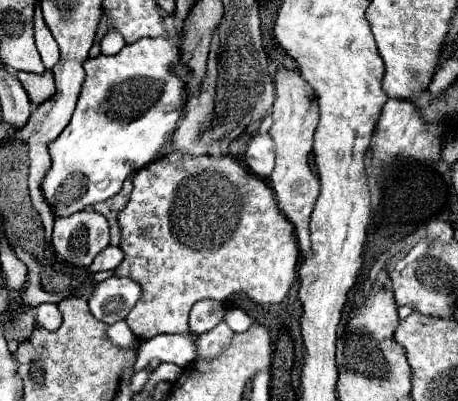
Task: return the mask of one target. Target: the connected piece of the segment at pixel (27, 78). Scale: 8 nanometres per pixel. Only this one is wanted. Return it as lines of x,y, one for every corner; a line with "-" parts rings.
45,71
41,75
35,73
17,73
17,79
23,83
25,91
29,93
31,103
41,105
43,101
47,101
53,93
55,93
55,79
53,79
53,71

